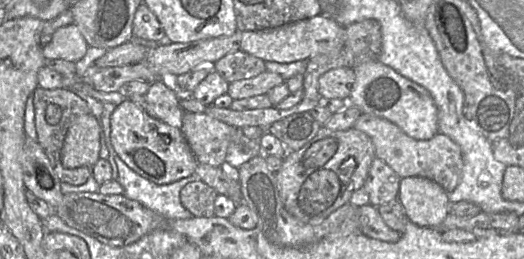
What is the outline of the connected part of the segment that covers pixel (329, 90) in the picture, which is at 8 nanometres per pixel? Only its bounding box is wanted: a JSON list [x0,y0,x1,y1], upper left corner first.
[318,67,355,101]

